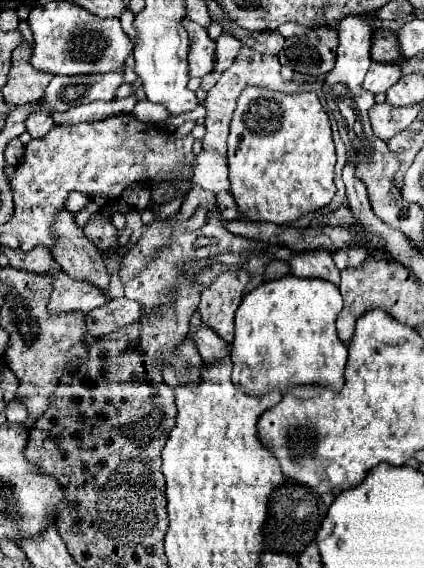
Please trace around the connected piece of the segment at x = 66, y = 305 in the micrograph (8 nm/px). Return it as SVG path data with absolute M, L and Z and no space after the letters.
M62 270L52 272L48 276L50 276L50 284L52 284L50 302L48 302L50 312L80 310L80 312L88 314L90 310L104 306L110 300L108 294L104 294L94 284L84 282L84 280L74 280Z

